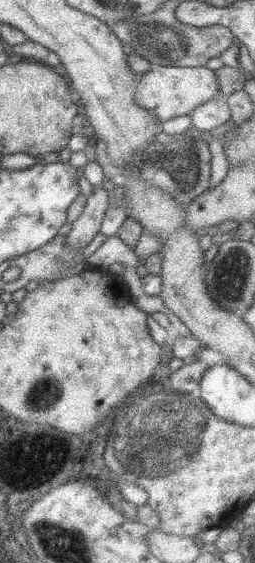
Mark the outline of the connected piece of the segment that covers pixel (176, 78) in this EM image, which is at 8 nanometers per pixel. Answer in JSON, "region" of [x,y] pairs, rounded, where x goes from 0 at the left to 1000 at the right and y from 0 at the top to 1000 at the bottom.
{"region":[[[608,117],[545,133],[545,149],[529,156],[529,179],[545,190],[592,197],[624,220],[643,215],[698,210],[706,204],[741,204],[773,188],[867,169],[843,126],[788,119],[655,119]]]}

